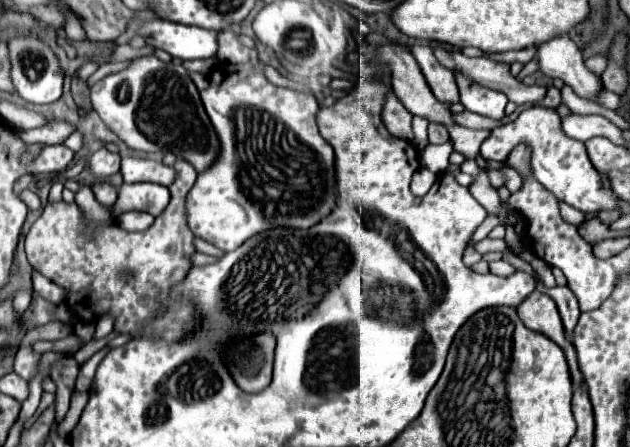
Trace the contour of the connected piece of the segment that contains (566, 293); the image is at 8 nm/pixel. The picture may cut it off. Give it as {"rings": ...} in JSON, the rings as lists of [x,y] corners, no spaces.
{"rings":[[[537,280],[536,290],[548,294],[556,302],[560,316],[562,316],[562,322],[564,322],[564,328],[570,334],[578,322],[578,316],[580,316],[580,308],[578,308],[578,300],[576,300],[574,292],[570,288],[560,288],[560,286],[548,289],[540,280]]]}

